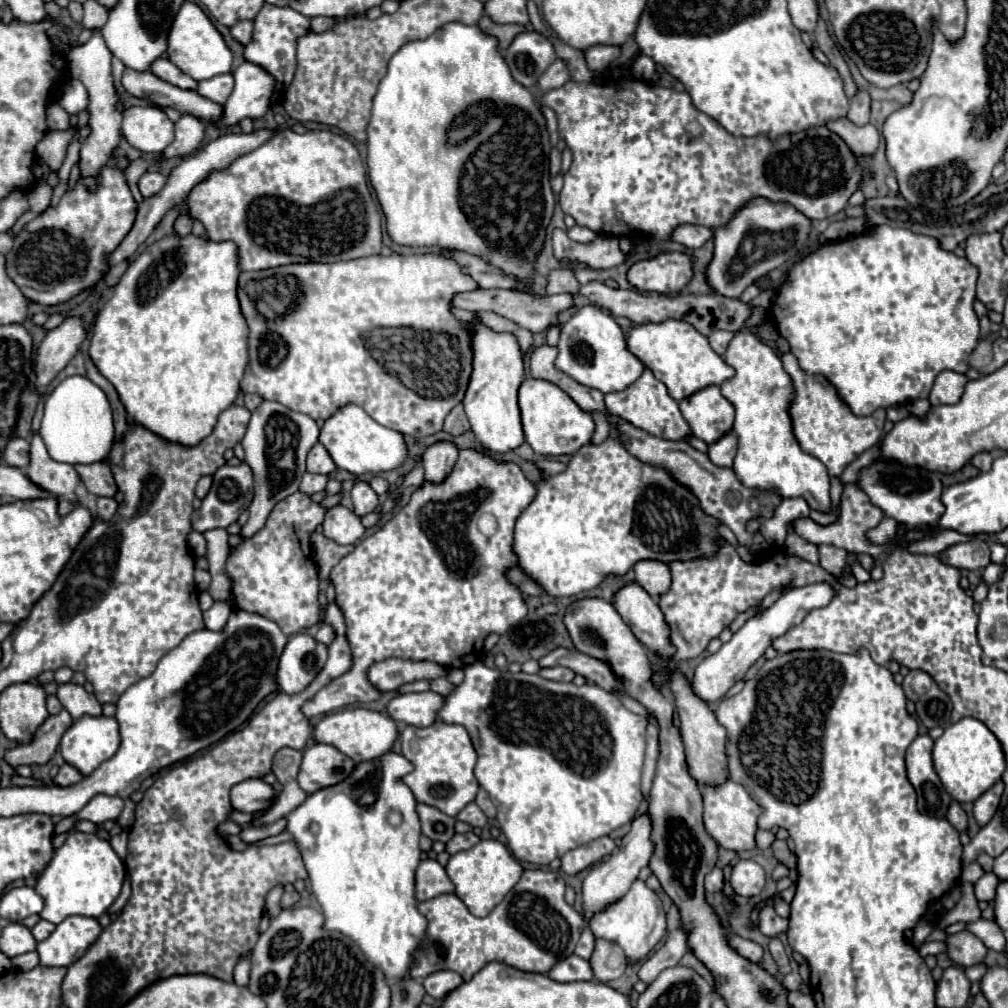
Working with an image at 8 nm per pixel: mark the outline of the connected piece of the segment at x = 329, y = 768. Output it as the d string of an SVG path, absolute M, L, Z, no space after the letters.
M313 742L303 752L297 780L307 794L313 794L325 786L333 786L345 780L351 774L353 766L355 762L341 754L337 748Z

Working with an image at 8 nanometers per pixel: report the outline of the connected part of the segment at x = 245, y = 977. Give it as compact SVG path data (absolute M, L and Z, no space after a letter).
M242 957L234 968L234 981L239 986L247 986L251 970L251 961L249 957Z

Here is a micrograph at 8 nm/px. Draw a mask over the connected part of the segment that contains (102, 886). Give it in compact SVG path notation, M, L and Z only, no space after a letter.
M73 830L65 844L57 848L53 860L35 884L35 892L45 900L41 918L53 924L59 924L73 914L99 918L119 896L125 874L123 860L115 854L107 840L99 838L97 834Z

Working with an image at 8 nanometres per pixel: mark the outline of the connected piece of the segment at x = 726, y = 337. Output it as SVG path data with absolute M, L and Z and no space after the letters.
M715 330L715 332L709 336L709 344L711 344L711 348L713 348L719 356L723 356L725 350L727 350L727 346L729 346L729 342L731 342L731 338L733 338L733 332Z

